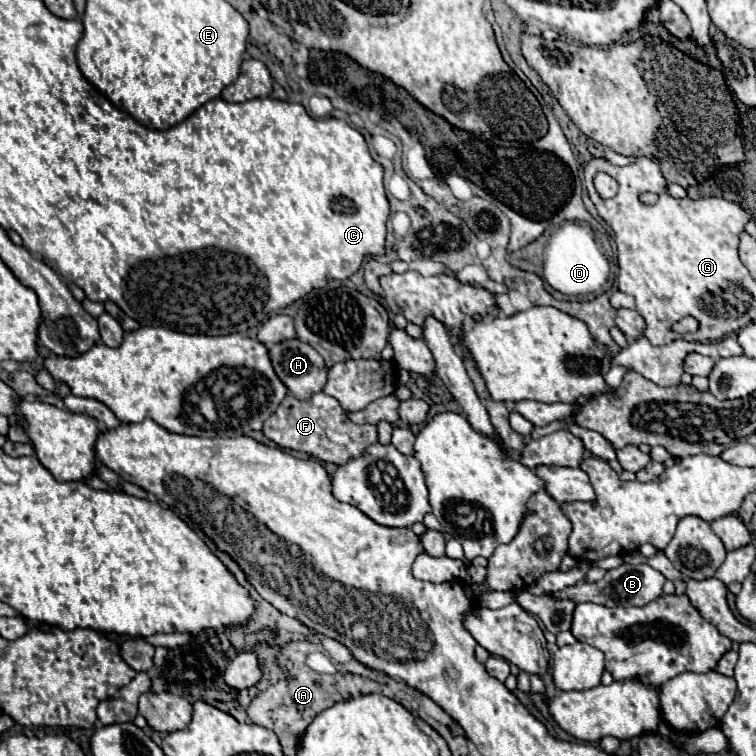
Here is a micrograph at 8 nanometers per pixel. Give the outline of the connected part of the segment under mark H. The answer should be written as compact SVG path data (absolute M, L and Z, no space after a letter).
M285 340L273 344L269 354L277 376L295 398L307 400L323 390L327 382L327 368L315 348L299 340Z

